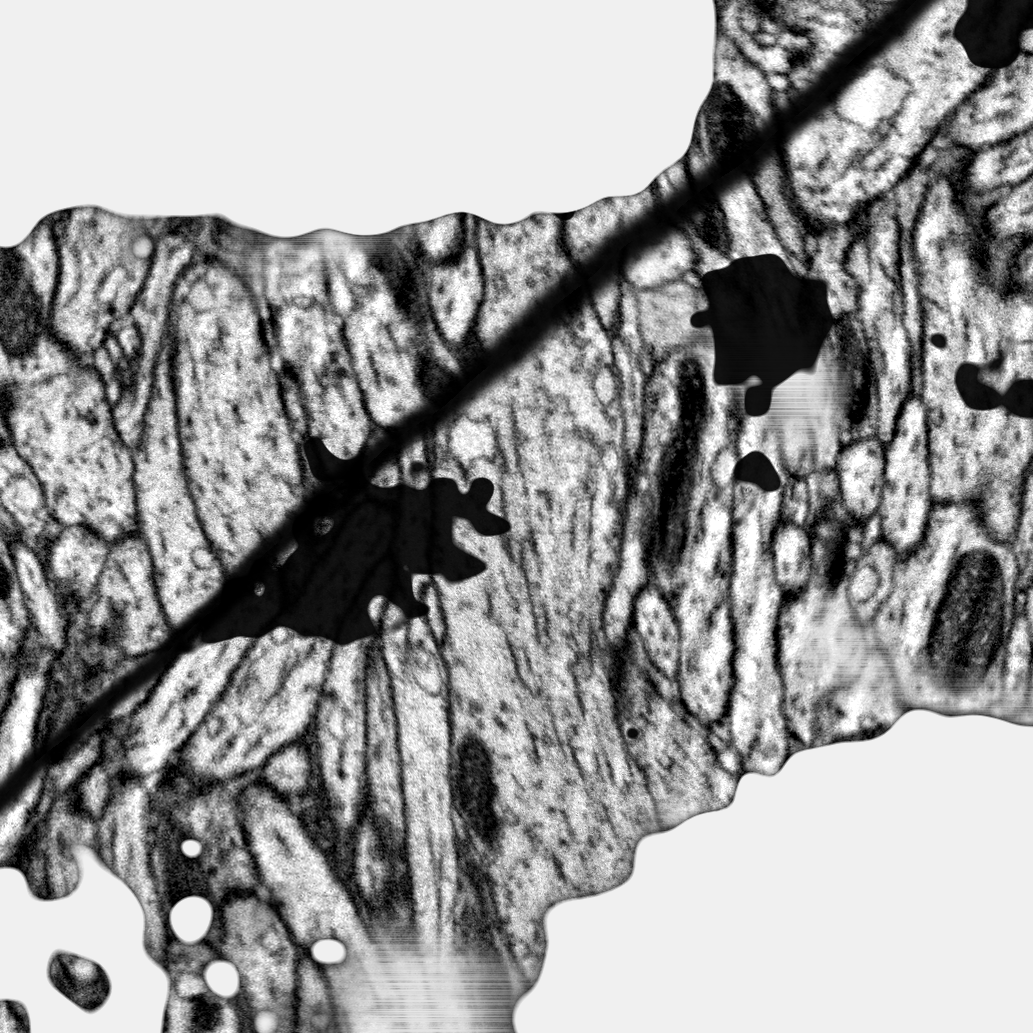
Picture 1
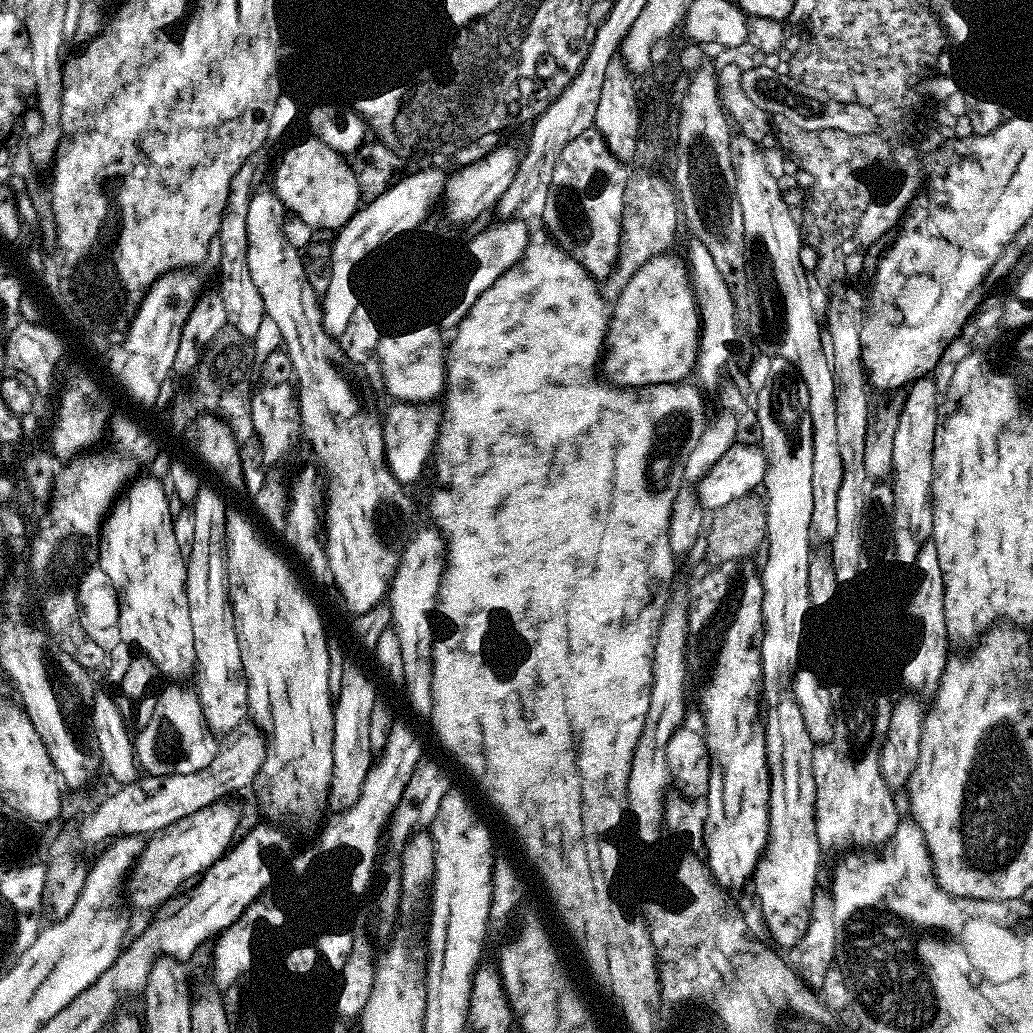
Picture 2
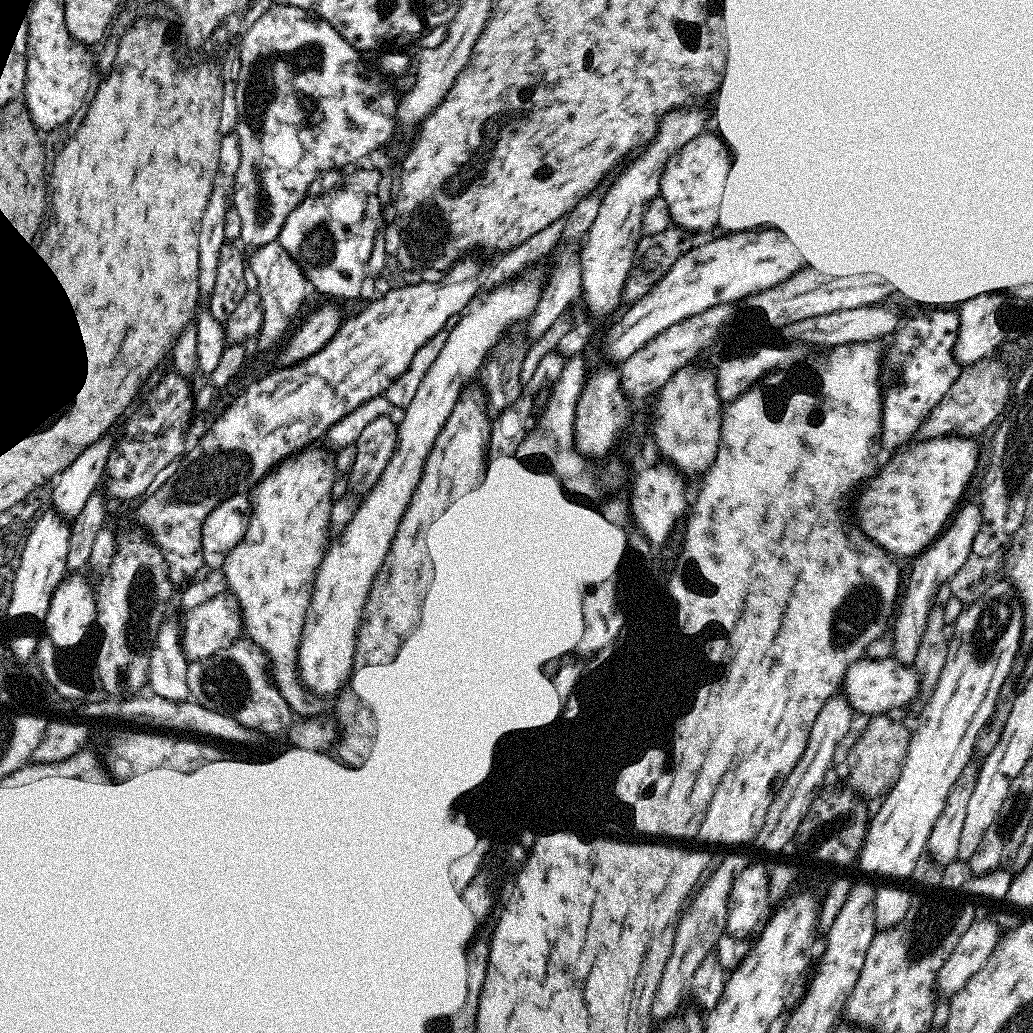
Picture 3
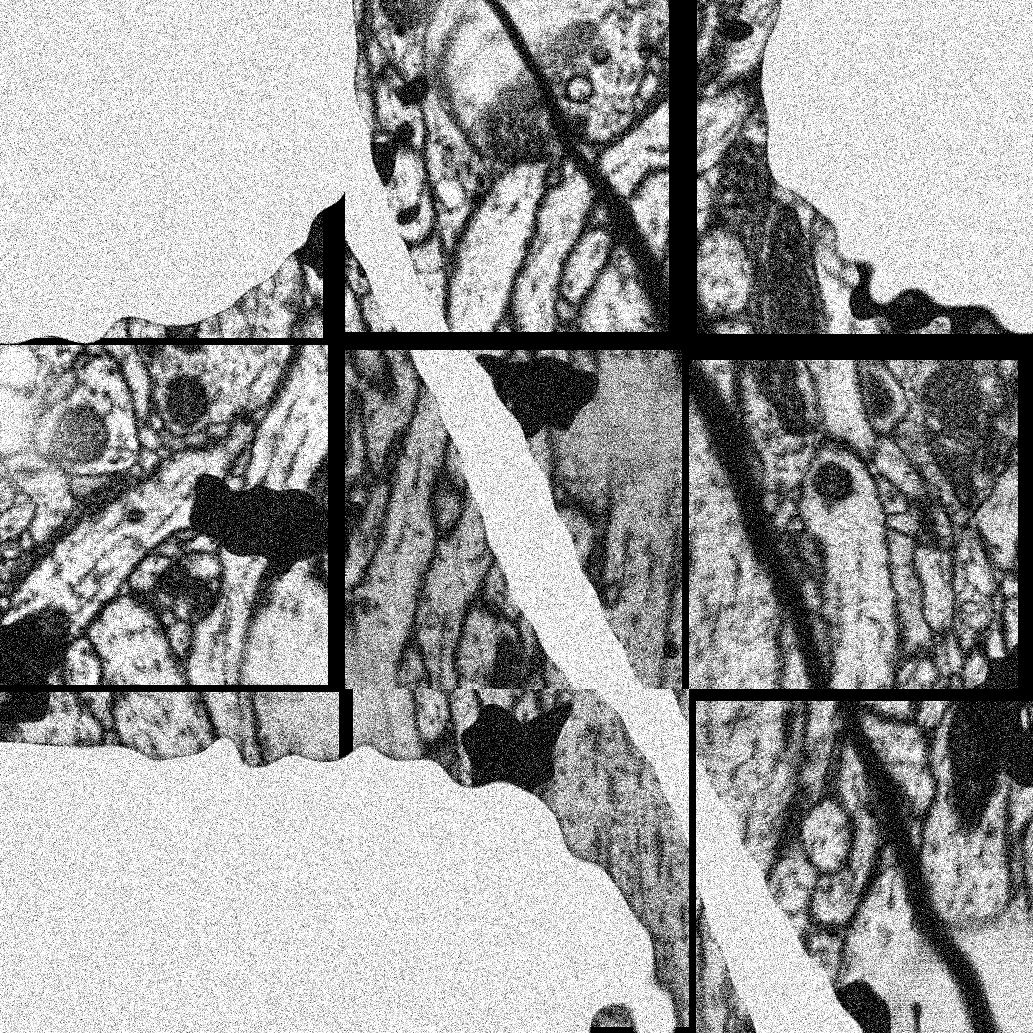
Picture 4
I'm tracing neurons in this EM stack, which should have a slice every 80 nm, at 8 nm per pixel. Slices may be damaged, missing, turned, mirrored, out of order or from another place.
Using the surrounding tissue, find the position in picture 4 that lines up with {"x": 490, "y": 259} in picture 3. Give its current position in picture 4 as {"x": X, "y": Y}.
{"x": 260, "y": 393}

